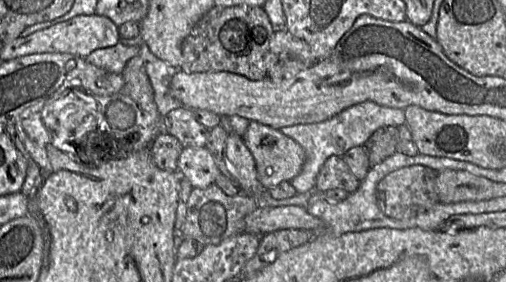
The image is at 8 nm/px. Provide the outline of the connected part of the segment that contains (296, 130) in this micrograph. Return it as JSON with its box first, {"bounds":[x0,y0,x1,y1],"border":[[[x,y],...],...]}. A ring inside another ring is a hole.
{"bounds":[279,101,405,193],"border":[[[366,101],[336,114],[330,119],[318,123],[298,124],[281,128],[279,131],[295,140],[306,153],[306,161],[300,173],[290,183],[297,193],[315,191],[316,179],[324,162],[330,156],[343,156],[349,149],[364,146],[371,135],[382,127],[405,125],[404,109],[385,107]]]}

